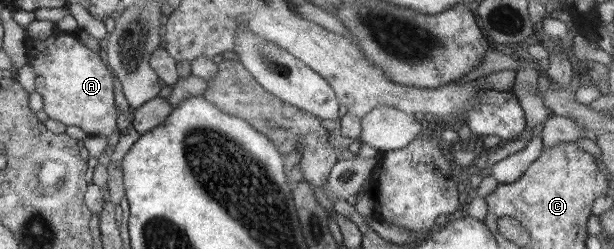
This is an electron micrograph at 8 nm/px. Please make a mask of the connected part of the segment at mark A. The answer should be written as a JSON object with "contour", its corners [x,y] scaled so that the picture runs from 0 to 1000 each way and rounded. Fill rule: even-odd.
{"contour":[[[86,124],[73,161],[44,177],[44,225],[57,301],[55,361],[68,394],[68,442],[80,482],[99,490],[106,510],[124,506],[140,546],[178,550],[194,530],[187,494],[184,414],[184,305],[179,281],[142,201],[119,133]]]}

